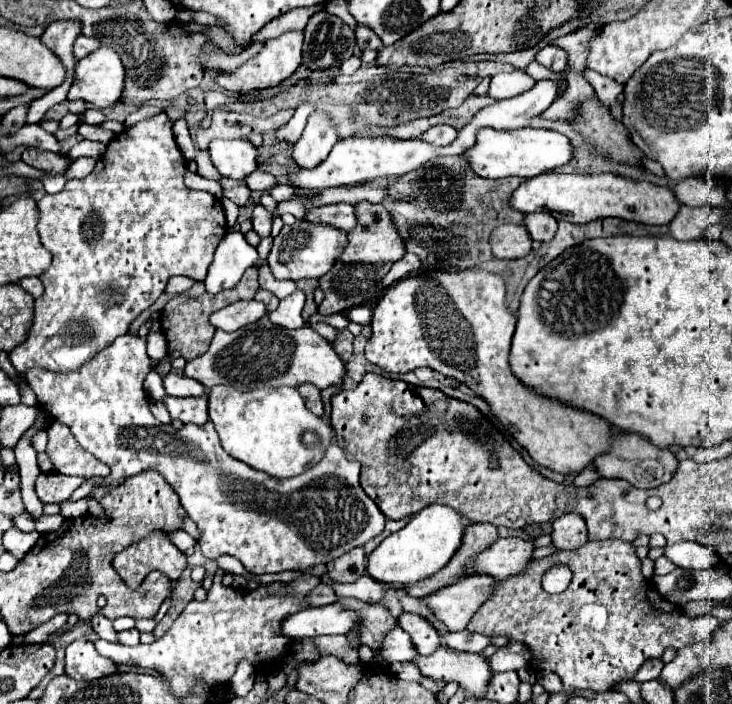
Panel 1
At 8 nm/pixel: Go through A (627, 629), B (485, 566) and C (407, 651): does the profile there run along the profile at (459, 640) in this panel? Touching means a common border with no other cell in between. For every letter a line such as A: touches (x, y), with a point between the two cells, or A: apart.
A: touches (477, 633)
B: apart
C: apart

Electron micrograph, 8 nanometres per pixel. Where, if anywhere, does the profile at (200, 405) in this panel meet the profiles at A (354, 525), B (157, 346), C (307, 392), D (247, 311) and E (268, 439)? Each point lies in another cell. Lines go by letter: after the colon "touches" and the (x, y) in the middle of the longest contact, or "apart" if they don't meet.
A: touches (196, 423)
B: apart
C: apart
D: apart
E: touches (208, 406)

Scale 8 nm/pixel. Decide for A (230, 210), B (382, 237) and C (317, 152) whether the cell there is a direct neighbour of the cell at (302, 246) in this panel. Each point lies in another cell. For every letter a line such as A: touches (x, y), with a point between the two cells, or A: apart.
A: apart
B: touches (337, 258)
C: apart

